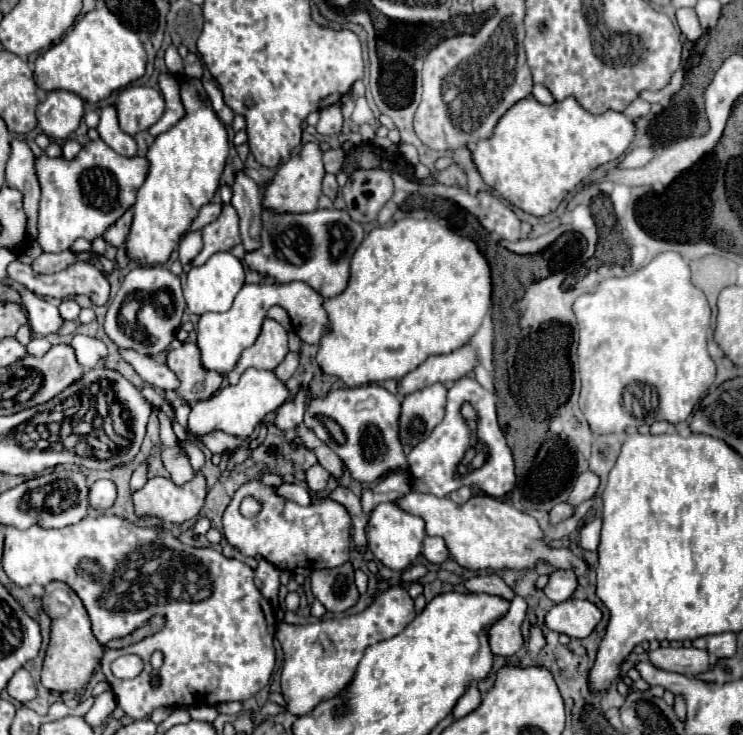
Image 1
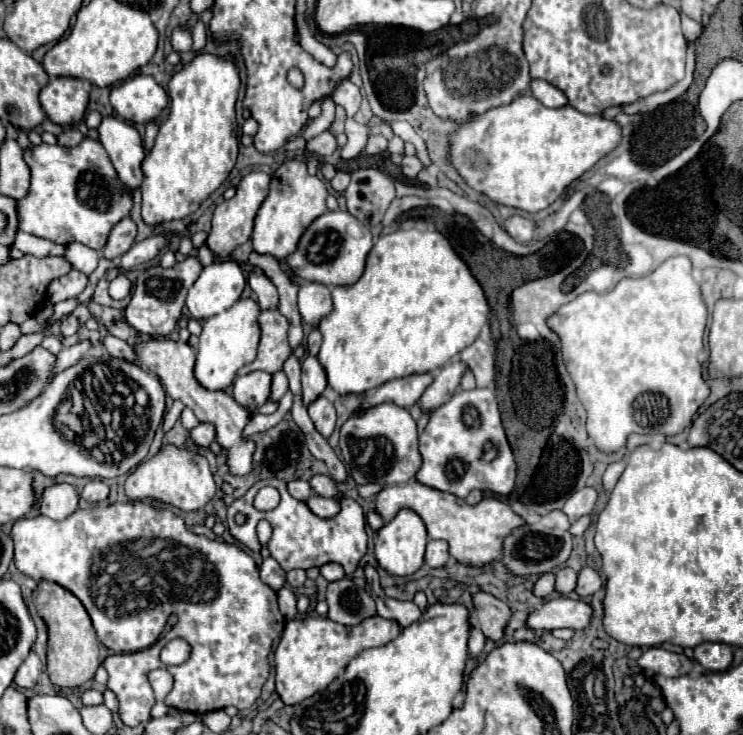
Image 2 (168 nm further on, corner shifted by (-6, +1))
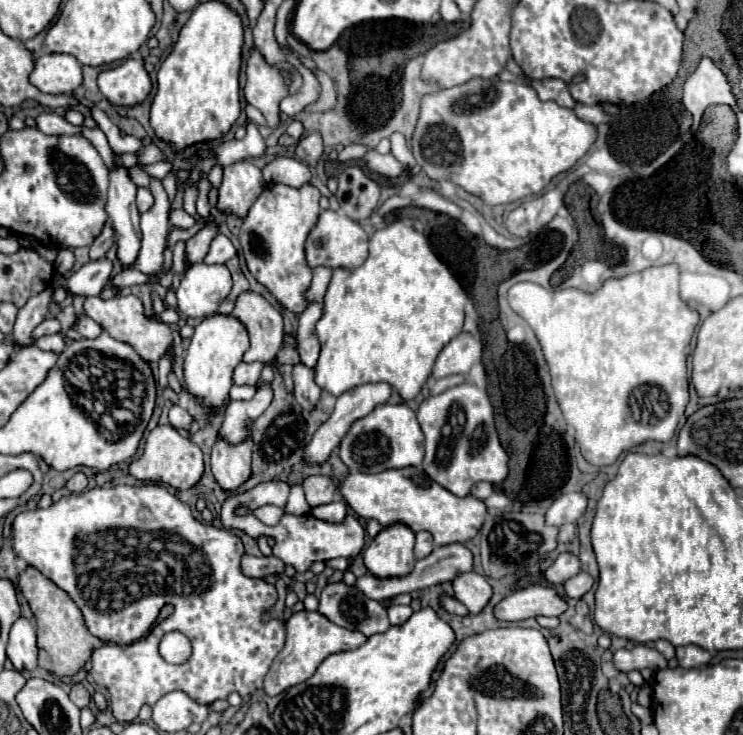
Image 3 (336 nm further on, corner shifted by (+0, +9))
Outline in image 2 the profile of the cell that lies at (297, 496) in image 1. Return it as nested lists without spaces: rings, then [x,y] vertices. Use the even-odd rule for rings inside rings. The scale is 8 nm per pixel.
[[[311,495],[307,499],[307,507],[319,517],[333,517],[339,511],[339,503],[335,499],[325,499],[319,495]]]

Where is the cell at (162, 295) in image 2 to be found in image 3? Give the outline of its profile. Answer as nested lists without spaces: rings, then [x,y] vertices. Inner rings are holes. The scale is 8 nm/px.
[[[209,223],[209,225],[205,225],[195,237],[191,237],[191,239],[187,241],[187,249],[185,249],[185,255],[189,257],[189,261],[191,261],[191,263],[201,263],[203,257],[207,255],[207,251],[209,251],[211,241],[213,241],[217,235],[219,235],[217,223]]]

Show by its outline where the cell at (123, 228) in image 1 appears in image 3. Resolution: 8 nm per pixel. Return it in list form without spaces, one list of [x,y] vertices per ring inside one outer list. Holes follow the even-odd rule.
[[[105,227],[93,241],[91,249],[89,249],[89,257],[91,261],[97,261],[97,259],[103,259],[105,253],[113,247],[113,229],[111,227]]]

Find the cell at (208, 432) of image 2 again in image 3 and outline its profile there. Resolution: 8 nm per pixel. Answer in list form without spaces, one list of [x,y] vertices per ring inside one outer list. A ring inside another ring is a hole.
[[[173,405],[173,407],[169,409],[169,423],[171,423],[175,429],[189,429],[189,425],[191,425],[191,415],[189,415],[185,409],[181,409],[179,405]]]

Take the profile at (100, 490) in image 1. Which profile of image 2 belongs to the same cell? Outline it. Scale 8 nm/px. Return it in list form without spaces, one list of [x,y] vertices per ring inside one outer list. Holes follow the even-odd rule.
[[[89,481],[81,493],[81,497],[89,503],[101,503],[109,497],[109,485],[105,481]]]

